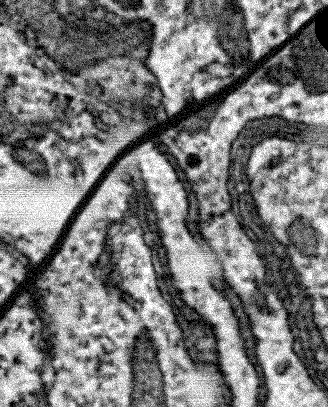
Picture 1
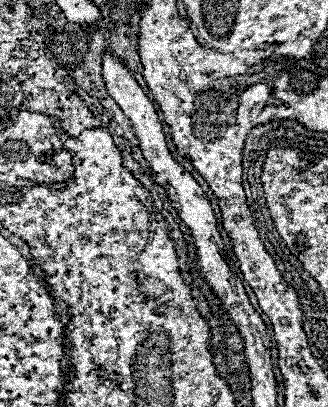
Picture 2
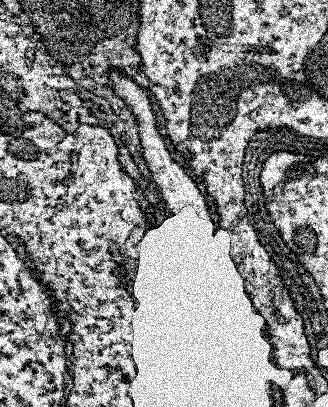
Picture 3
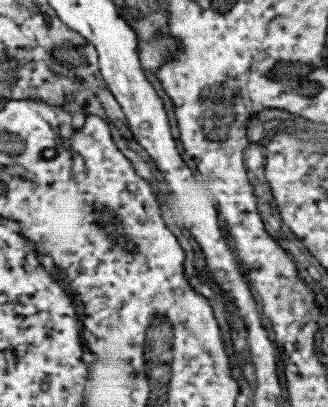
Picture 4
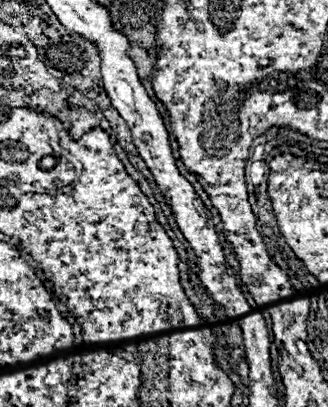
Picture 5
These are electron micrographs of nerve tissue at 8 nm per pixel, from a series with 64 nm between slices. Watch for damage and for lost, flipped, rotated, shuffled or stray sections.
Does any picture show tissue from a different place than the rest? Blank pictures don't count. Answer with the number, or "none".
none

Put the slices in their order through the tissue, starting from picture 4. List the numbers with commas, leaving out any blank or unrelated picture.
4, 5, 2, 3, 1

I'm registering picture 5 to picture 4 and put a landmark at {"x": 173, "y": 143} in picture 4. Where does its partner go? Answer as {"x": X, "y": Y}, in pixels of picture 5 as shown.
{"x": 176, "y": 158}

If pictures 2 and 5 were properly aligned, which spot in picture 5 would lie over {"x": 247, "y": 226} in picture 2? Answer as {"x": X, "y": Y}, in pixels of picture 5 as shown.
{"x": 250, "y": 241}

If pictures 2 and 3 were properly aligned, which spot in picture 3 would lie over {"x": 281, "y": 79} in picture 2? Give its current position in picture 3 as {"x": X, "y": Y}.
{"x": 276, "y": 86}

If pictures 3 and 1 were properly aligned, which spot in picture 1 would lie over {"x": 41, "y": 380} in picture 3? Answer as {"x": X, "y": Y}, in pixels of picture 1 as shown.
{"x": 22, "y": 371}

